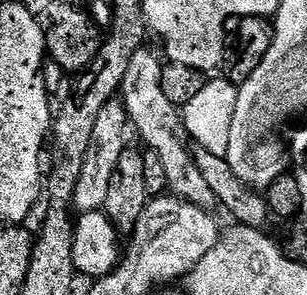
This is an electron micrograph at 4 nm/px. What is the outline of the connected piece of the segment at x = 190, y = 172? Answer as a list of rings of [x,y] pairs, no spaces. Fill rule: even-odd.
[[[149,47],[135,51],[135,59],[131,59],[127,75],[121,84],[119,99],[125,104],[132,128],[141,132],[142,139],[149,144],[148,148],[157,153],[159,160],[163,162],[169,184],[168,192],[174,197],[182,197],[187,203],[195,203],[195,207],[216,210],[219,205],[217,196],[215,191],[211,191],[211,183],[203,179],[203,171],[199,171],[195,163],[194,150],[185,132],[185,122],[181,120],[181,109],[173,105],[163,92],[163,61],[158,57]]]

